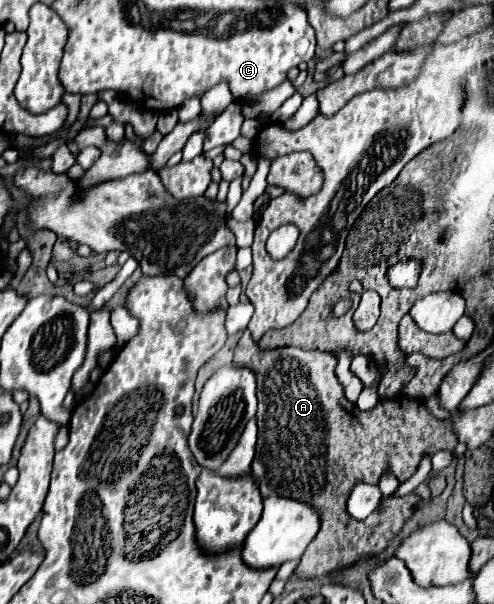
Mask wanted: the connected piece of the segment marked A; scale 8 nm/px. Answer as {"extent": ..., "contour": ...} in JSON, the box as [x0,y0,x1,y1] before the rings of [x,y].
{"extent":[235,330,457,578],"contour":[[[245,330],[237,348],[235,348],[235,366],[245,366],[257,374],[257,422],[259,422],[259,440],[257,440],[257,454],[253,460],[251,476],[259,482],[261,496],[267,498],[271,494],[293,498],[313,506],[321,516],[319,534],[307,546],[301,556],[301,562],[295,568],[297,578],[323,578],[333,572],[345,570],[357,564],[365,556],[381,554],[389,542],[399,534],[403,524],[423,504],[419,494],[407,494],[403,498],[387,498],[380,511],[374,511],[372,517],[365,520],[355,520],[345,512],[345,500],[355,486],[355,482],[365,480],[369,484],[377,484],[383,470],[389,468],[399,482],[409,480],[425,454],[433,456],[439,450],[453,452],[457,446],[455,430],[451,421],[439,421],[427,414],[427,406],[421,400],[413,400],[407,396],[397,396],[391,400],[381,400],[375,408],[361,412],[355,404],[351,404],[343,396],[343,386],[335,374],[337,358],[325,352],[309,352],[295,346],[285,346],[277,350],[261,352],[259,346],[253,342],[251,334]]]}

